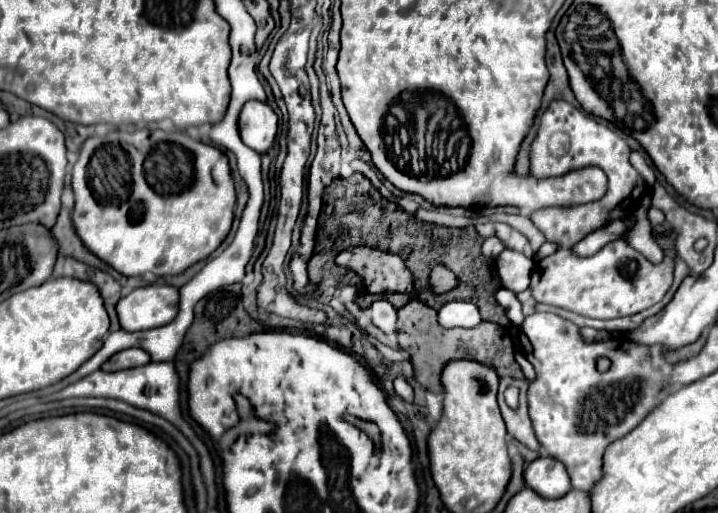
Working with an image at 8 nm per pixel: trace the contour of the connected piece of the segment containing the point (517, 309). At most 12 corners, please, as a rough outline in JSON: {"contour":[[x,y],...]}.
{"contour":[[504,287],[502,306],[513,325],[523,323],[523,311],[517,295]]}

